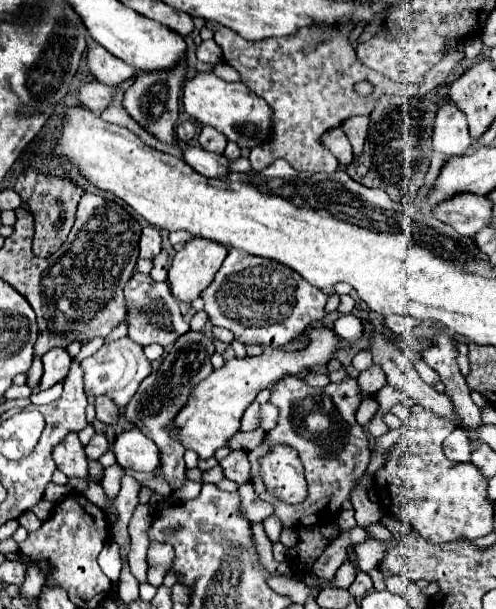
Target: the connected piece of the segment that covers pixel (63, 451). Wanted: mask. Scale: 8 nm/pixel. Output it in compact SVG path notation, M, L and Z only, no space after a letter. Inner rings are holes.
M68 433L64 441L60 441L54 451L54 461L56 467L66 475L66 477L86 477L88 475L88 461L82 451L82 443L76 433Z

